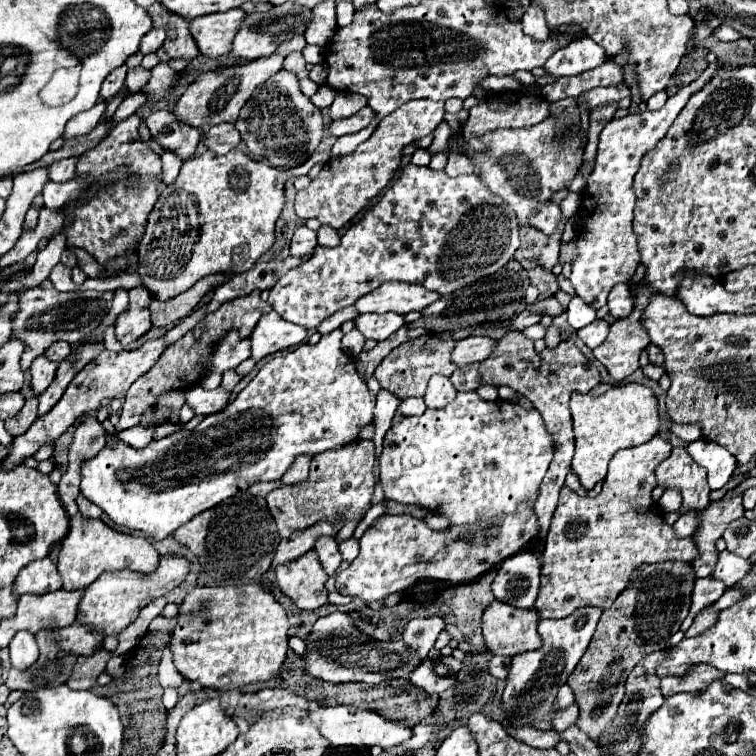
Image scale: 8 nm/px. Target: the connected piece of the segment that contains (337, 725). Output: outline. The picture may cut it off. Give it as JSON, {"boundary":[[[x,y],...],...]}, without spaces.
{"boundary":[[[354,706],[318,708],[318,710],[310,712],[310,720],[320,726],[320,734],[332,746],[382,746],[382,748],[390,748],[390,746],[406,742],[412,736],[412,726],[400,724],[394,720],[386,720],[372,710],[354,708]]]}

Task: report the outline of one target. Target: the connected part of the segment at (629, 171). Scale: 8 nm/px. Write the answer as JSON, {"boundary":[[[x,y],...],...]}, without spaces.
{"boundary":[[[714,60],[708,64],[706,72],[702,72],[694,82],[690,82],[688,86],[680,88],[678,94],[670,96],[668,102],[664,104],[664,108],[660,110],[646,110],[642,114],[628,114],[624,118],[614,118],[612,122],[608,122],[604,126],[604,130],[600,132],[600,142],[598,142],[598,152],[596,152],[596,160],[594,160],[594,170],[590,172],[588,180],[586,180],[586,188],[584,188],[584,204],[588,204],[586,208],[592,212],[592,216],[582,216],[582,206],[576,218],[576,238],[574,238],[574,248],[572,248],[572,240],[562,244],[560,250],[560,262],[572,264],[572,286],[576,290],[576,294],[590,304],[592,308],[602,308],[608,300],[610,290],[620,284],[620,282],[630,282],[636,268],[640,266],[640,252],[638,252],[638,242],[636,242],[636,234],[632,232],[632,212],[634,212],[634,204],[636,204],[636,196],[632,190],[634,184],[634,176],[638,172],[640,160],[642,156],[652,150],[656,146],[658,140],[664,138],[664,134],[668,132],[668,128],[672,126],[672,122],[676,120],[676,116],[680,114],[680,110],[686,106],[690,94],[696,94],[702,86],[706,86],[706,82],[724,66],[722,60]]]}

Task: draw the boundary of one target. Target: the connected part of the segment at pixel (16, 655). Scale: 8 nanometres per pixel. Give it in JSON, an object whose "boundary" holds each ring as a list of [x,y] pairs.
{"boundary":[[[28,630],[18,632],[12,640],[10,640],[10,658],[12,658],[12,666],[18,670],[26,670],[30,668],[36,660],[38,660],[38,644],[34,634],[30,634]]]}

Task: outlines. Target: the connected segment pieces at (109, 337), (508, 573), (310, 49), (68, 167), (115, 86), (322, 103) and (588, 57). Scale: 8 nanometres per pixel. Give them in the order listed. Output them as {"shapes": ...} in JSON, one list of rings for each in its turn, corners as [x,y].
{"shapes":[[[[109,326],[104,334],[104,347],[107,350],[120,352],[122,350],[122,345],[116,339],[114,326]]],[[[518,552],[506,558],[492,582],[492,592],[498,600],[532,608],[540,588],[540,562],[532,552]]],[[[306,46],[306,48],[302,50],[302,54],[304,54],[306,62],[310,62],[310,64],[318,64],[318,62],[324,60],[320,46]]],[[[70,158],[70,160],[60,160],[56,164],[50,164],[48,166],[48,178],[52,182],[68,182],[68,180],[72,180],[74,174],[76,174],[76,162],[78,160]]],[[[120,66],[120,68],[116,68],[116,70],[104,80],[102,90],[100,90],[100,98],[102,98],[102,100],[112,100],[112,98],[124,88],[126,72],[128,72],[128,68],[126,68],[126,66]]],[[[320,86],[318,92],[316,92],[310,100],[312,100],[312,104],[314,104],[316,108],[324,110],[324,108],[328,108],[328,106],[332,104],[332,100],[334,100],[334,90],[332,90],[330,86]]],[[[582,36],[570,42],[566,48],[554,52],[544,68],[550,76],[574,76],[598,68],[602,62],[606,62],[606,58],[608,54],[602,50],[602,46],[594,44],[588,36]]]]}

